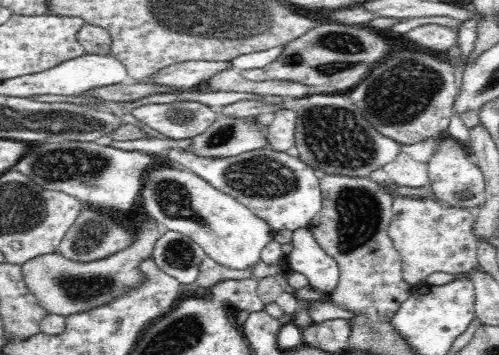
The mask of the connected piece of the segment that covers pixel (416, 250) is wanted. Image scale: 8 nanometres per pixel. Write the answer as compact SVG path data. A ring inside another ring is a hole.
M397 196L389 237L402 259L402 276L413 289L432 273L466 273L478 265L478 241L472 234L475 213L439 203L435 198Z

